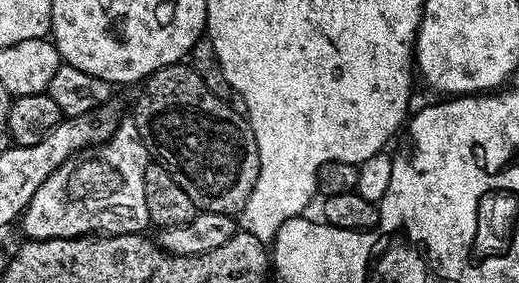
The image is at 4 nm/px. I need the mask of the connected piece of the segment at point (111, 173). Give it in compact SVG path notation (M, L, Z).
M120 121L107 141L90 147L72 165L69 176L63 174L62 168L57 168L57 172L37 188L33 200L29 200L21 215L22 237L53 240L146 231L149 226L149 208L145 208L145 168L148 161L147 149L134 121Z

